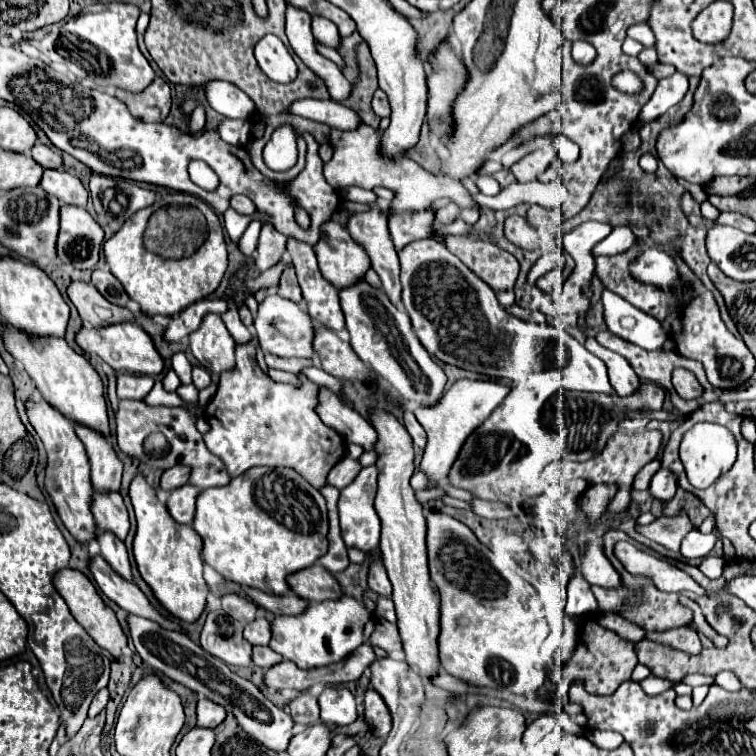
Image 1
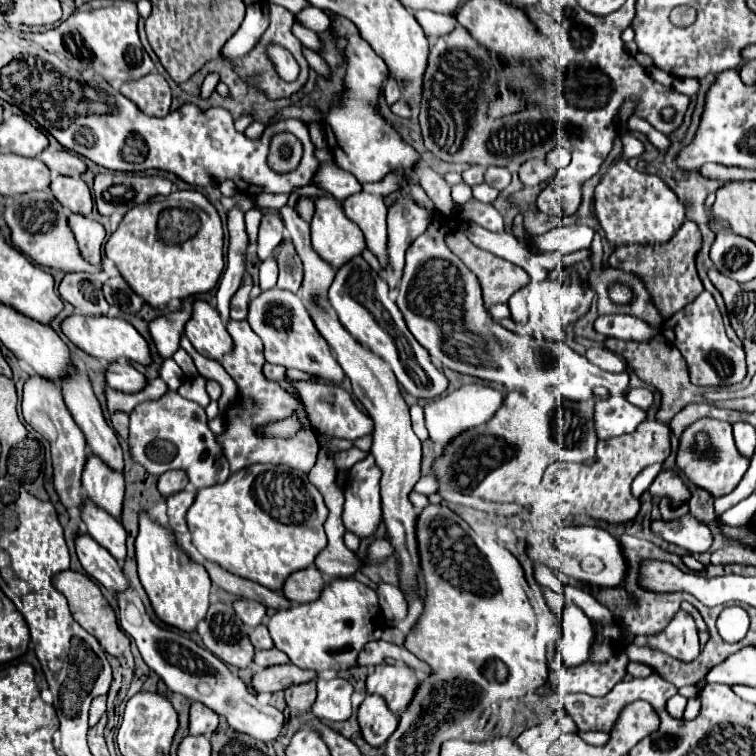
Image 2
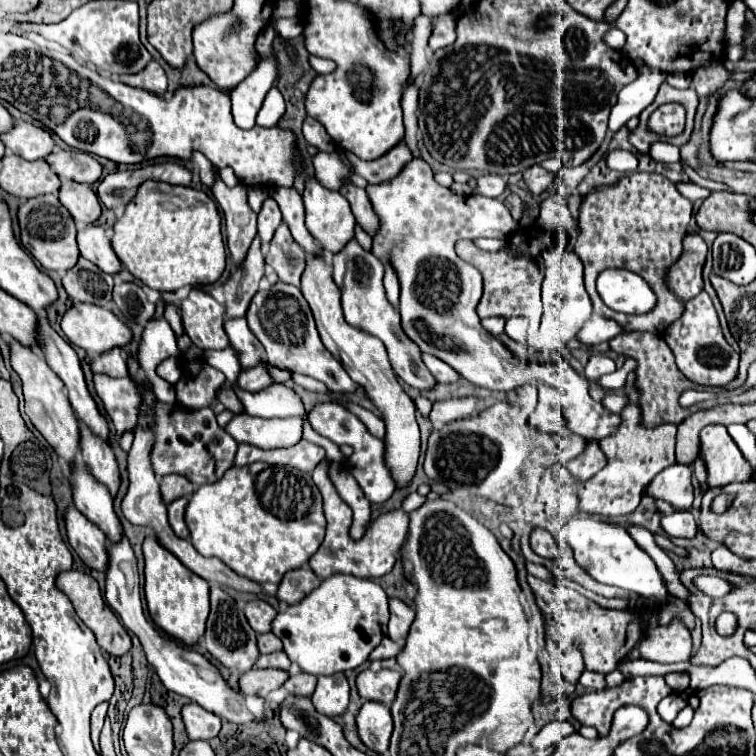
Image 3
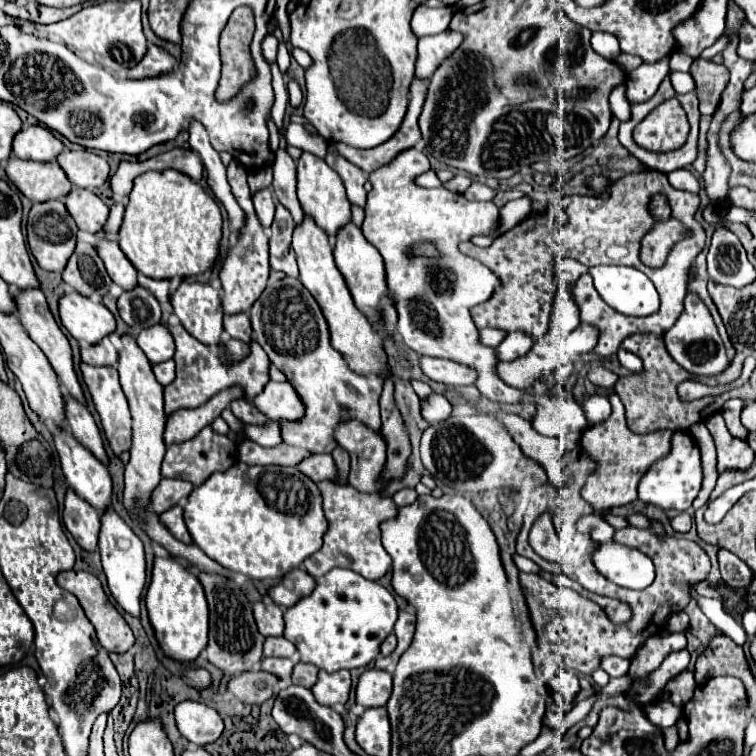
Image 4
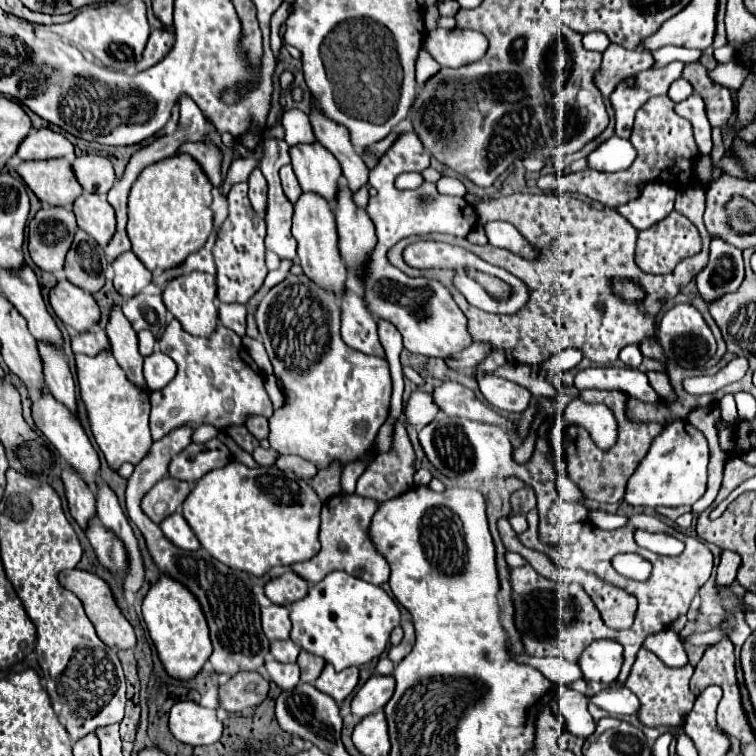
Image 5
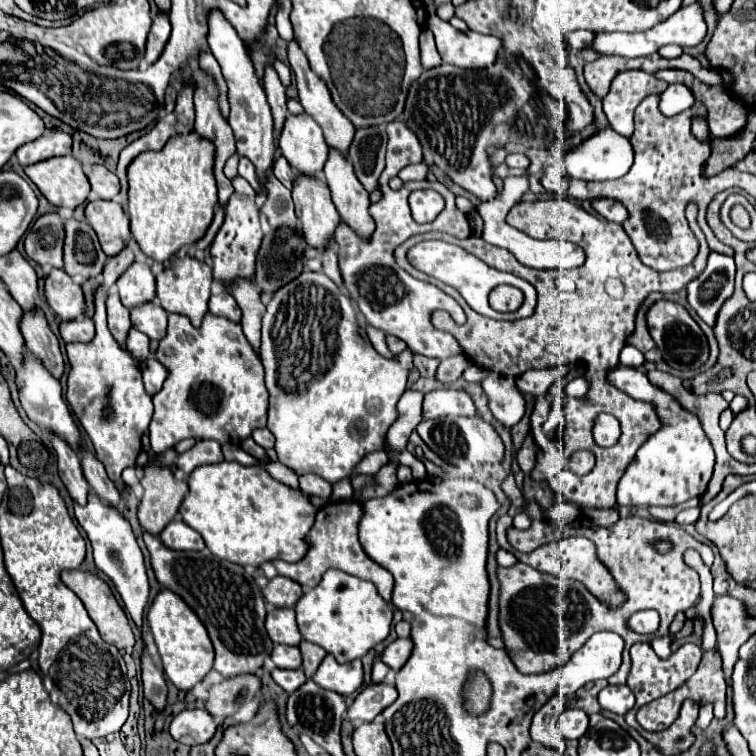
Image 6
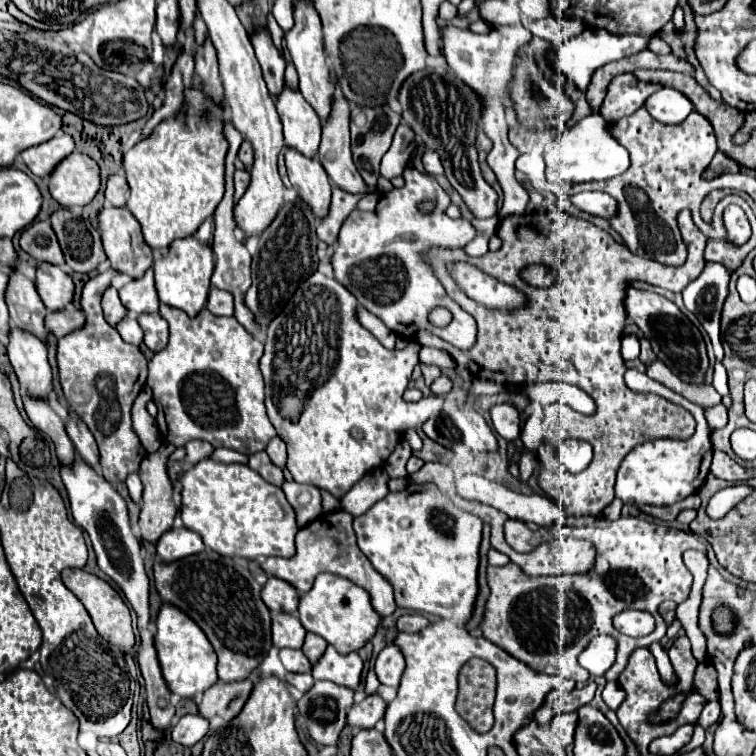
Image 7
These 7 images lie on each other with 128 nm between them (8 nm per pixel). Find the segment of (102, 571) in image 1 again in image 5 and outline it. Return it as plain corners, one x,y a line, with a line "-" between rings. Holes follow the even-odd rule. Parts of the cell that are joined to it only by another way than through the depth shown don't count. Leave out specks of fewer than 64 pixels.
64,468
62,482
64,482
64,488
66,488
68,510
70,510
72,518
78,522
78,526
82,530
86,530
88,522
96,516
96,496
84,484
84,480
76,472
72,472
70,468

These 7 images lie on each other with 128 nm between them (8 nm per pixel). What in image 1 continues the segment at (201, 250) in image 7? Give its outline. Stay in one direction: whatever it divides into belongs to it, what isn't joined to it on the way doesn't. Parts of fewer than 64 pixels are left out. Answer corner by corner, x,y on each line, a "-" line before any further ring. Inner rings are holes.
208,314
200,328
190,336
190,350
194,358
214,374
222,374
224,370
234,368
234,340
228,336
228,330
220,316

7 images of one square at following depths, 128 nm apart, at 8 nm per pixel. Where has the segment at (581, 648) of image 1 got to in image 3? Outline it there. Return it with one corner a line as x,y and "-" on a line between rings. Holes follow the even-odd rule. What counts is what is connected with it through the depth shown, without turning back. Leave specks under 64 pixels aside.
584,670
578,684
582,684
586,690
604,690
606,688
606,674

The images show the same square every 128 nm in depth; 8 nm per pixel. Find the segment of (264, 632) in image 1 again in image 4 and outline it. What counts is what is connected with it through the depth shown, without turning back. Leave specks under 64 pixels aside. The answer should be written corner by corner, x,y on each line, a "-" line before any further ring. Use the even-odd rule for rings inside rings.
270,636
264,640
264,656
282,656
292,658
296,654
296,646
288,642
284,636

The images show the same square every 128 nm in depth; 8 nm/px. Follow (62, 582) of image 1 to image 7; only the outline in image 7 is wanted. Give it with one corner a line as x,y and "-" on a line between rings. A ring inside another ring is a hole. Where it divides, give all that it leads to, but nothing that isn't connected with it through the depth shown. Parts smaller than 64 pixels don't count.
64,570
62,572
62,582
66,584
68,590
74,592
74,596
86,606
98,634
108,640
114,646
120,648
132,648
134,646
134,632
132,632
132,616
128,604
120,598
120,594
102,578
86,572
86,570

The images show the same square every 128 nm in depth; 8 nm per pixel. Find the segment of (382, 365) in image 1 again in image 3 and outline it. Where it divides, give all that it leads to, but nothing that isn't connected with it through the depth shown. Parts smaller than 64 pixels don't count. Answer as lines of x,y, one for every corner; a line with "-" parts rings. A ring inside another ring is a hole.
350,240
348,246
344,246
338,254
334,254
334,282
340,288
340,302
342,302
342,312
344,320
358,328
364,330
370,336
376,336
378,340
384,342
392,368
398,378
402,378
408,386
428,392
436,386
436,378
430,374
426,364
422,362
422,352
420,348
404,334
400,326
400,314
396,308
388,302
384,286
382,286
382,276
384,276
384,266
382,262
372,254
362,250
362,246
356,240

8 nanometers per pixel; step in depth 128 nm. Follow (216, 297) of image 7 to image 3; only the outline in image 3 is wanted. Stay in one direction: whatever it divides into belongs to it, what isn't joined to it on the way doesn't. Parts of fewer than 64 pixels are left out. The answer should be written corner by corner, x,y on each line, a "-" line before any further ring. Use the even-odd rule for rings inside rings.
234,318
224,324
226,334
230,338
230,346
234,348
240,368
254,368
264,358
264,346
256,340
248,322
244,318

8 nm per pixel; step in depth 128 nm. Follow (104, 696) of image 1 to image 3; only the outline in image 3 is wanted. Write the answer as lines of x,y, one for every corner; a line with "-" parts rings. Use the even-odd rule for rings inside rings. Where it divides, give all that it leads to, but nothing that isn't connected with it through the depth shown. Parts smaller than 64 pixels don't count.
100,702
92,712
92,742
96,750
98,750
98,736
100,736
104,718
106,718
106,710
108,710
108,702

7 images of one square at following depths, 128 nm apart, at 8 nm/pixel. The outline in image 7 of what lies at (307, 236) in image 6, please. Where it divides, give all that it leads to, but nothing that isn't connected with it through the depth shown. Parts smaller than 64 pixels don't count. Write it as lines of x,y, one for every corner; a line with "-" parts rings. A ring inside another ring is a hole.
286,148
286,168
292,188
298,192
300,200
312,208
318,220
328,216
332,186
328,174
324,174
322,164
316,158
304,158
300,152

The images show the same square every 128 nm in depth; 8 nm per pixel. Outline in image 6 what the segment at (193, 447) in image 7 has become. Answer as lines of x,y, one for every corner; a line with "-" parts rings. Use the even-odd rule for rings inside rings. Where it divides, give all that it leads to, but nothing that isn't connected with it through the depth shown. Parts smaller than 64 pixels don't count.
200,440
194,448
190,448
188,452
178,456
176,466
186,476
190,476
194,468
204,466
204,464
216,464
216,462
224,462
224,454
220,450
220,444
216,440

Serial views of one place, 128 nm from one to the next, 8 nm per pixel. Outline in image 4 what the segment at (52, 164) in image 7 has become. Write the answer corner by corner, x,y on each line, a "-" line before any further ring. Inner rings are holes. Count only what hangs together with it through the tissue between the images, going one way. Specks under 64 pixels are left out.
28,126
18,132
12,142
12,152
22,160
50,162
62,152
62,142
46,126

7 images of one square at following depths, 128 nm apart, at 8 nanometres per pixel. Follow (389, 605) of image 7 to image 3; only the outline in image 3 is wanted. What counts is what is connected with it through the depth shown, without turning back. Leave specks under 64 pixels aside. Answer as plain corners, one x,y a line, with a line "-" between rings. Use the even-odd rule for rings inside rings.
324,458
312,472
314,484
318,486
322,498
324,498
324,514
326,514
326,538
318,552
310,558
310,568
316,572
318,578
328,578
332,574
352,574
358,578
378,578
392,570
396,556
404,544
406,532
408,532
408,514
404,510
392,510
388,514
378,516
372,524
368,524
366,534
356,542
348,536
348,528
352,524
352,510
350,506
338,496
330,476
328,476
330,460

